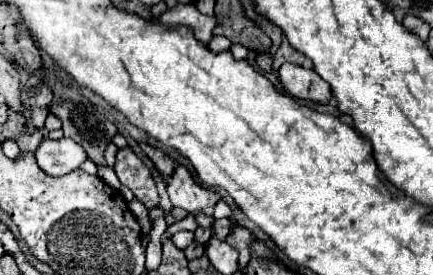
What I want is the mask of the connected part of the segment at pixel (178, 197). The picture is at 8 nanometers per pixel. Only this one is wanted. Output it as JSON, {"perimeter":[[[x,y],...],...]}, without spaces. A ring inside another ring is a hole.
{"perimeter":[[[177,165],[171,179],[167,181],[167,193],[171,197],[173,207],[181,207],[189,213],[205,211],[209,207],[215,207],[215,203],[221,199],[217,191],[201,187],[189,173],[185,165]]]}

